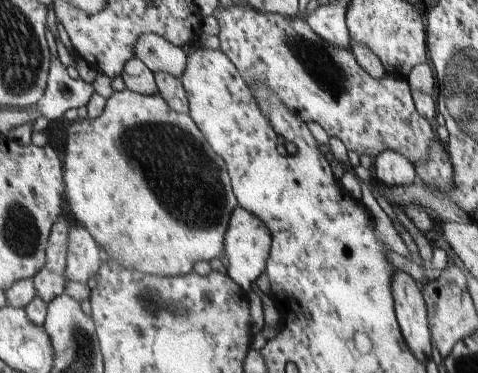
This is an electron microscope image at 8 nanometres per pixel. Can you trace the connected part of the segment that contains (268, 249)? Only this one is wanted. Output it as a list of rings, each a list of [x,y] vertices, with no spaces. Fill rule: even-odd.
[[[236,207],[236,210],[231,214],[226,233],[225,255],[229,262],[227,274],[238,286],[242,286],[244,291],[250,291],[250,286],[266,272],[266,266],[268,266],[272,252],[272,243],[272,232],[268,226],[245,208]]]

